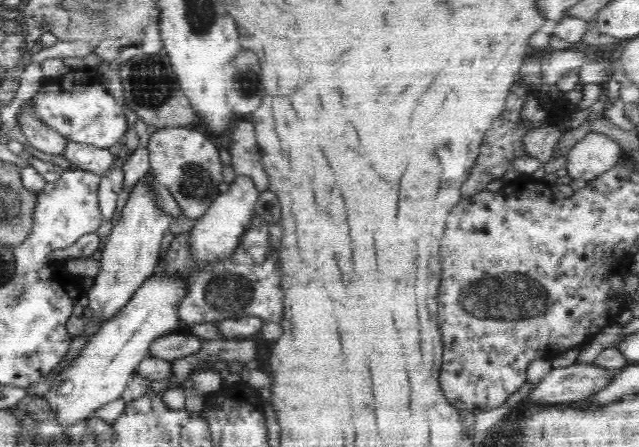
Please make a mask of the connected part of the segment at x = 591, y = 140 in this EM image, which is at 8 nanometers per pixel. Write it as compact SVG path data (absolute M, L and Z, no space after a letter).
M589 134L568 153L567 172L573 179L595 180L620 164L623 154L623 148L607 136Z

